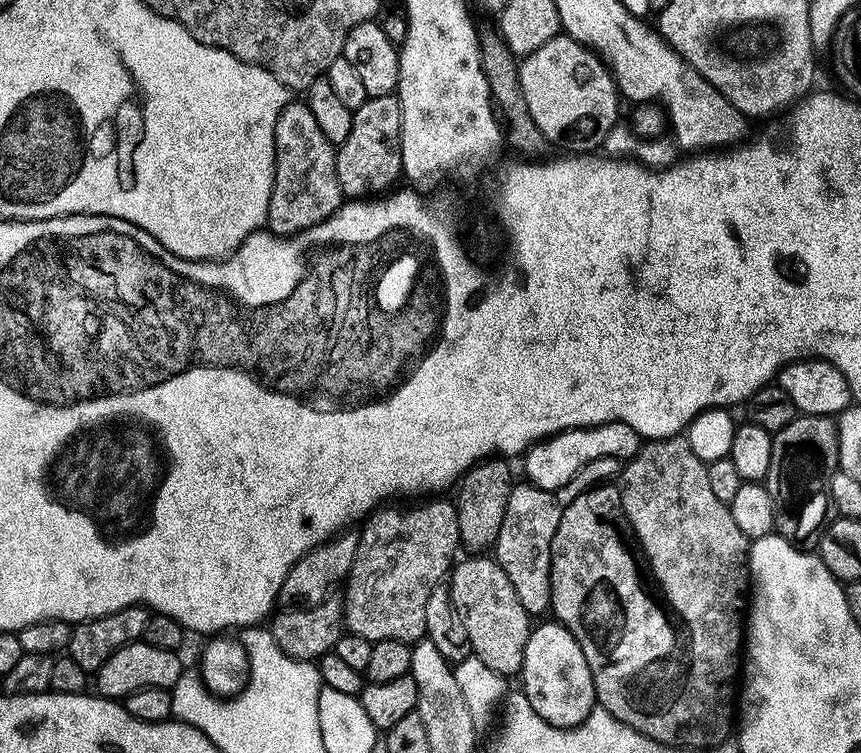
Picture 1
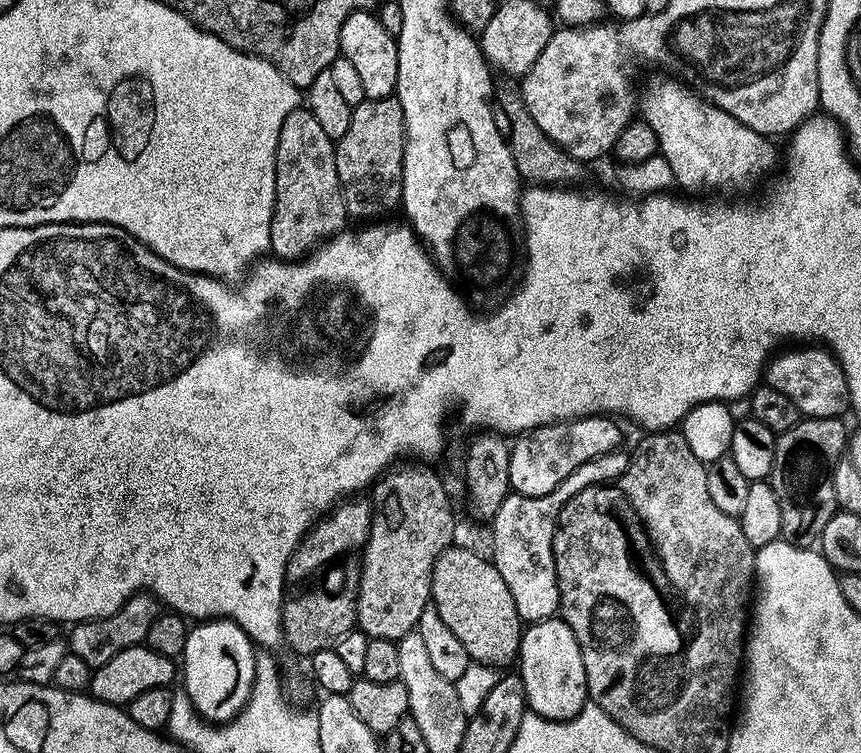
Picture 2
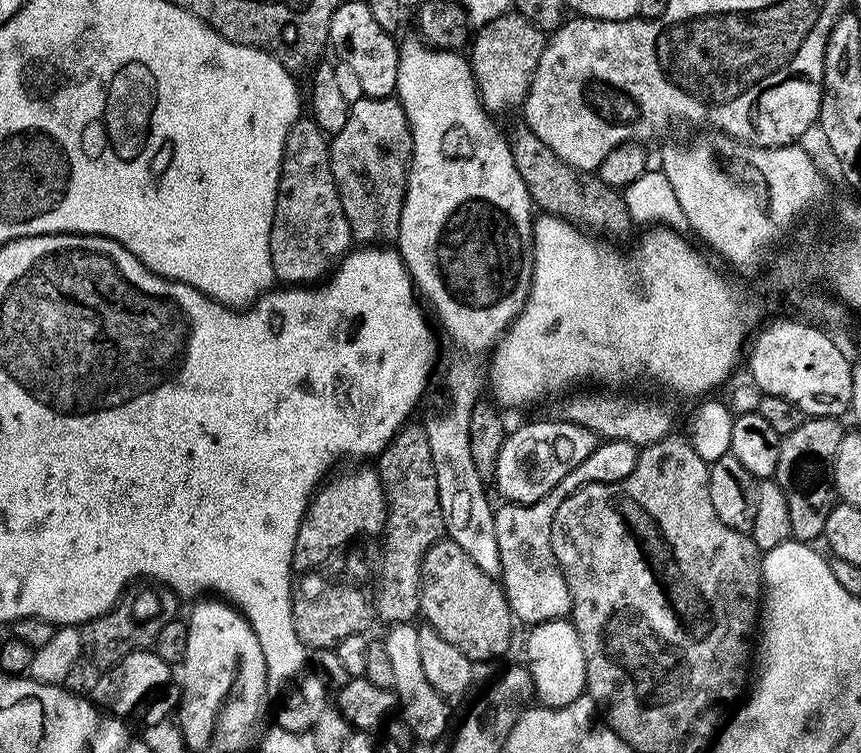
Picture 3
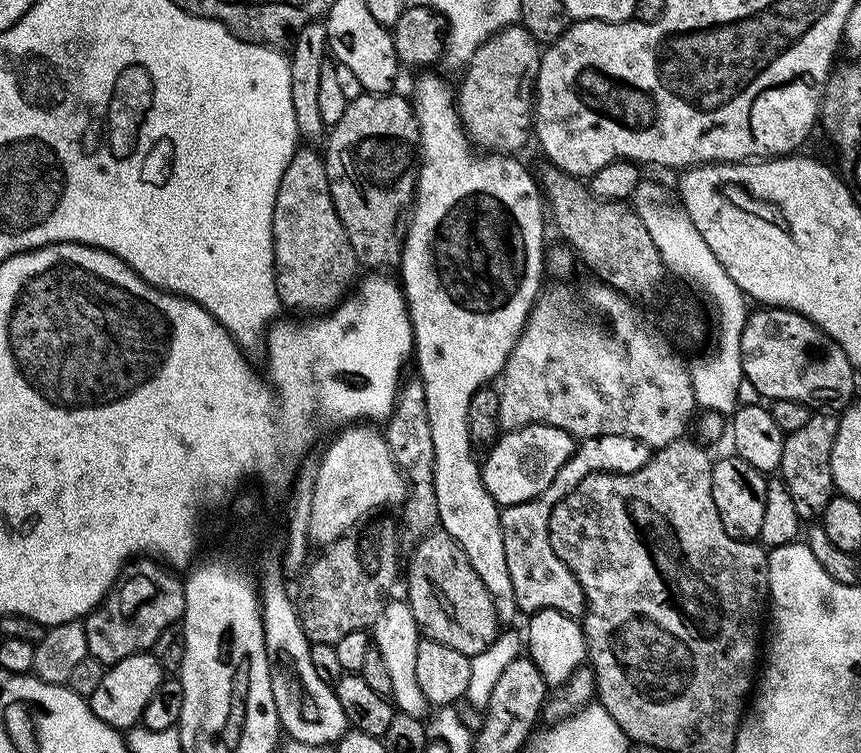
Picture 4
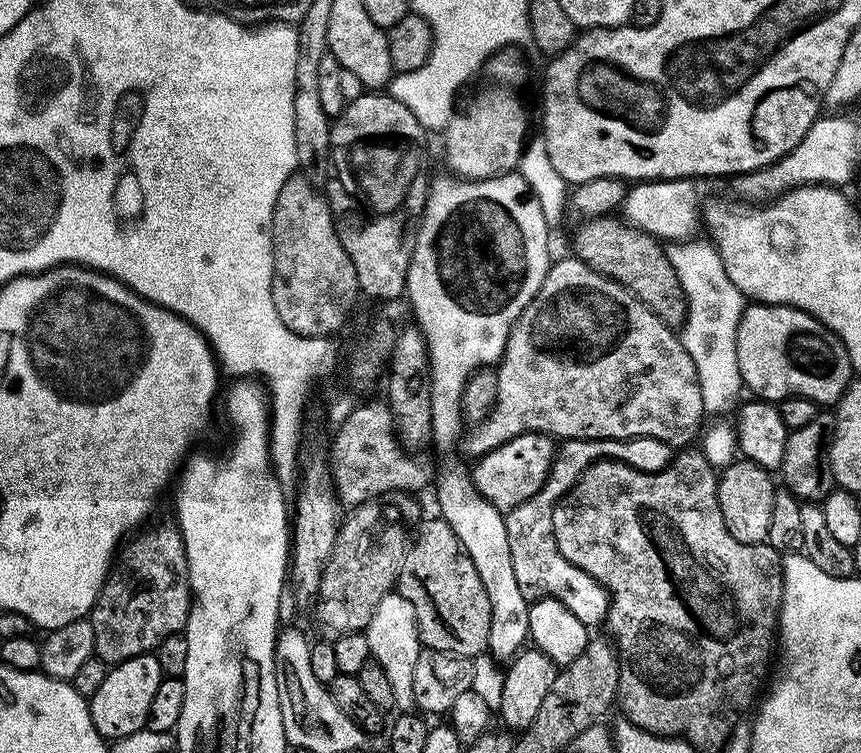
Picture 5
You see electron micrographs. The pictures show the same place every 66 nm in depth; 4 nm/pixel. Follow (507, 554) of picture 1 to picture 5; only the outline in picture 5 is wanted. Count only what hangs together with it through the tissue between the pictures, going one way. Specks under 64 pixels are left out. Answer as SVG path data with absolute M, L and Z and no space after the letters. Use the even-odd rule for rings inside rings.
M635 436L632 440L563 441L557 447L556 456L552 460L546 482L542 482L542 490L538 490L538 494L534 494L526 502L511 508L504 517L506 538L510 538L510 559L514 566L514 578L518 582L518 590L522 590L525 598L531 602L549 596L558 602L562 602L562 606L566 606L566 610L570 610L570 614L574 614L574 618L578 618L578 622L589 626L603 625L608 615L608 601L610 599L608 590L602 587L594 578L590 578L590 574L586 574L586 570L578 570L578 566L574 566L570 562L566 562L566 558L562 558L562 550L558 550L558 542L554 542L552 508L573 488L580 474L585 472L591 464L597 464L599 460L620 460L631 468L637 468L651 474L661 472L662 469L667 468L668 463L672 461L673 455L674 448L669 441L650 438L649 436Z

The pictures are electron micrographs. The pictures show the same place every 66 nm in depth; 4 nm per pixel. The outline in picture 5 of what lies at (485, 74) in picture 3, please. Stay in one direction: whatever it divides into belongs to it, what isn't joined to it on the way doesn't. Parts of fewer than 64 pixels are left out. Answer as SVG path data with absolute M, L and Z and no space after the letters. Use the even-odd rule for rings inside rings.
M515 47L501 48L495 52L482 69L492 85L484 88L468 104L464 113L453 115L448 127L443 129L444 156L457 177L465 180L485 180L513 171L519 165L529 139L528 116L524 104L514 89L528 76L528 64Z

